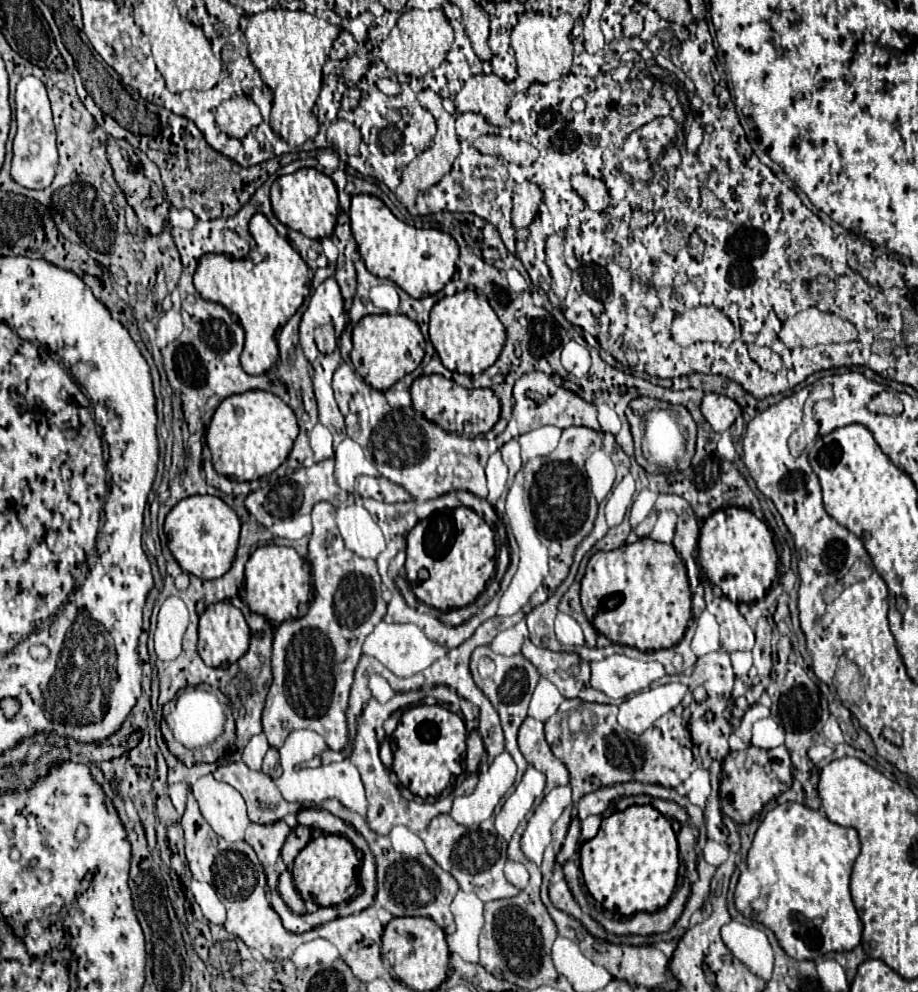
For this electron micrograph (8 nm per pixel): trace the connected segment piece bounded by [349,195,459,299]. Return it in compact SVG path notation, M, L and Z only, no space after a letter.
M355 195L351 199L349 217L357 249L369 273L391 279L413 299L435 295L451 281L455 273L455 261L459 259L459 249L449 233L437 229L415 229L399 221L385 207L385 203L373 195Z

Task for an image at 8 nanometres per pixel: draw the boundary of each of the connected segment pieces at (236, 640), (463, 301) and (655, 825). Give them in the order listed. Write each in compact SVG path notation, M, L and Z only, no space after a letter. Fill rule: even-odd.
M229 601L215 603L207 607L207 611L199 617L199 655L209 667L227 669L237 663L249 649L249 625L243 613L233 607Z
M467 289L435 303L431 309L429 339L449 371L479 375L497 361L506 342L506 331L499 317L495 317L488 298Z
M633 805L625 811L613 813L601 821L599 833L581 845L581 871L587 891L599 901L605 909L631 917L635 913L655 913L671 901L671 895L677 885L679 869L679 849L677 837L671 829L671 823L651 805Z

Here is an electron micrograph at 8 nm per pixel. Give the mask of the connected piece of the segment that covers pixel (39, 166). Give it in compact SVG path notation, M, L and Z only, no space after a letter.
M23 77L15 91L15 113L17 113L17 135L13 141L13 167L11 177L25 189L47 189L55 179L59 165L59 153L55 145L55 127L45 85L35 77Z

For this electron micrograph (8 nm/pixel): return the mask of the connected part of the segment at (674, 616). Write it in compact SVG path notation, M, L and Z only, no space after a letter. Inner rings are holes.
M649 537L639 539L631 545L625 543L609 553L599 551L589 559L585 577L581 581L581 605L593 627L615 643L629 645L639 651L675 647L683 639L683 633L691 619L691 589L685 565L673 545L659 543Z

